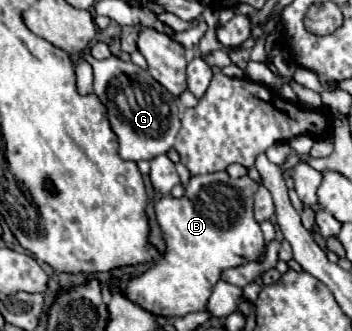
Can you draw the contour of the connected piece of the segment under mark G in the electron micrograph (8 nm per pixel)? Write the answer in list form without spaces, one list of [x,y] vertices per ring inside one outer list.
[[[87,56],[87,62],[93,66],[95,82],[93,82],[93,94],[103,102],[107,108],[107,118],[117,134],[119,140],[119,156],[123,160],[151,160],[159,154],[165,154],[171,150],[175,136],[179,132],[179,108],[177,98],[163,88],[151,74],[133,62],[123,62],[117,56],[95,60],[93,56]]]

